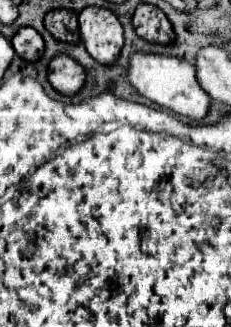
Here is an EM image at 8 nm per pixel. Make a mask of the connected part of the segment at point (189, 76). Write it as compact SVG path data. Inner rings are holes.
M142 52L132 54L130 68L128 68L128 80L142 96L146 96L148 100L152 100L158 106L174 110L180 116L186 116L192 120L202 120L202 118L206 118L206 114L210 110L210 98L198 84L196 68L184 60L178 60L172 56L142 54Z

